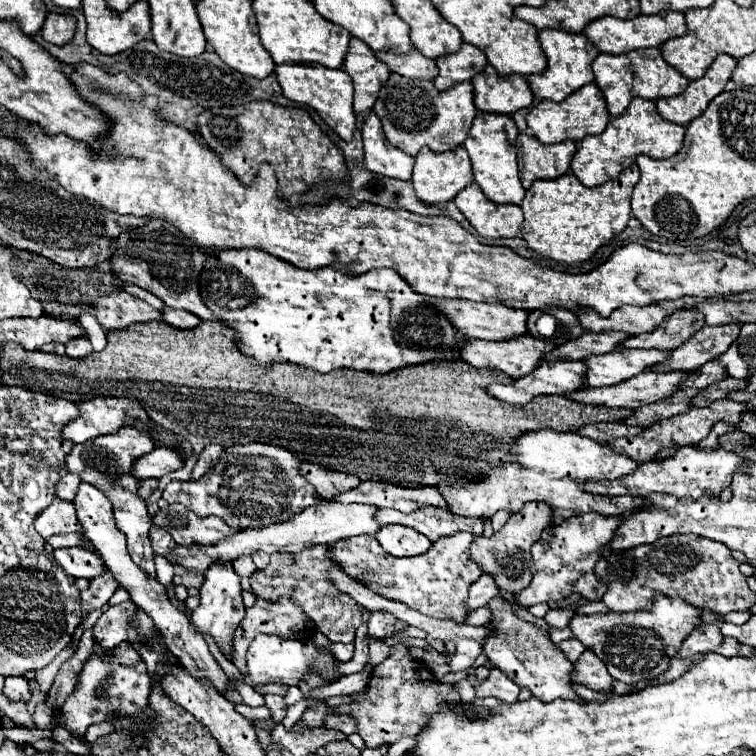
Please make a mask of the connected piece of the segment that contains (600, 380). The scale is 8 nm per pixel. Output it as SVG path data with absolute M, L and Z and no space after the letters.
M616 349L608 355L592 355L586 359L588 373L586 385L610 387L622 383L670 357L668 351L638 351L638 349Z

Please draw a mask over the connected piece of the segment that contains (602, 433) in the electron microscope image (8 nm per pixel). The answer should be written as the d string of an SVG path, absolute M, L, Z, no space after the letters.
M594 423L594 425L586 425L586 427L578 429L576 433L590 437L594 441L610 443L610 441L620 439L620 437L636 437L642 431L644 431L642 427L630 427L624 423Z

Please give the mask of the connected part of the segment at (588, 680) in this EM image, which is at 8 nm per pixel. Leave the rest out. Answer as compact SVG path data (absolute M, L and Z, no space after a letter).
M584 651L578 661L574 663L574 673L572 673L574 683L584 685L592 691L600 691L600 693L610 693L610 683L614 681L608 671L606 665L594 655L594 651Z

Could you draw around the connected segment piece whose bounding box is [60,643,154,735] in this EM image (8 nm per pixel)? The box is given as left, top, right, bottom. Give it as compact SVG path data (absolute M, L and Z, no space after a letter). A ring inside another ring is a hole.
M122 643L120 647L108 653L108 659L90 655L90 659L84 663L84 669L78 677L78 685L74 693L60 709L60 717L64 717L66 729L72 729L78 735L84 735L88 725L114 719L116 715L134 715L138 711L146 711L148 715L152 715L154 711L150 711L148 707L148 695L150 695L150 675L146 671L146 663L128 643ZM98 685L106 685L106 691L102 697L94 695L94 689Z

